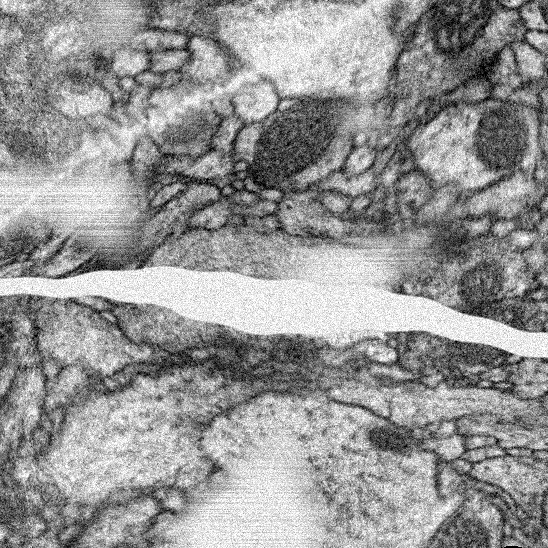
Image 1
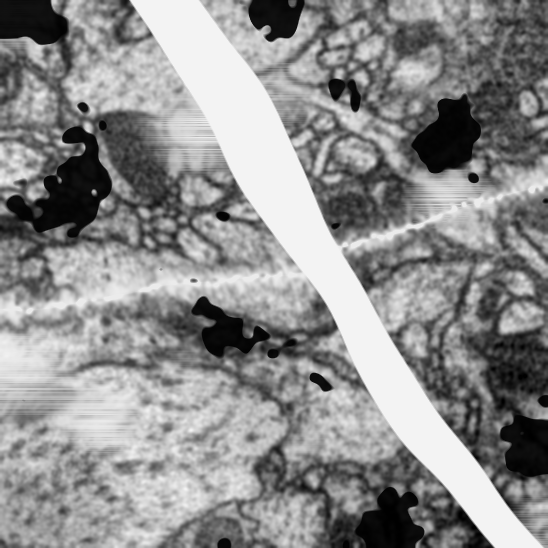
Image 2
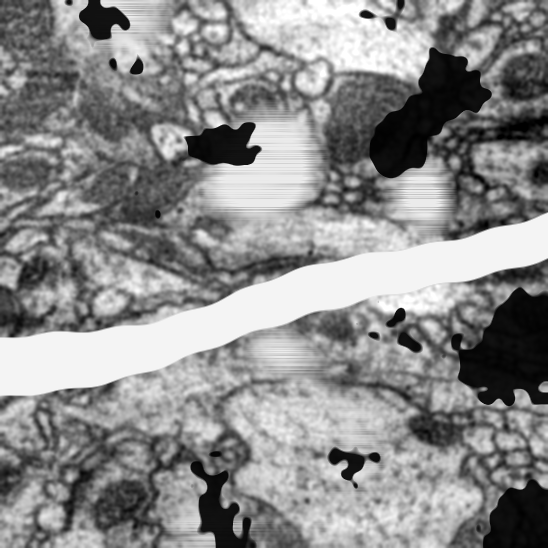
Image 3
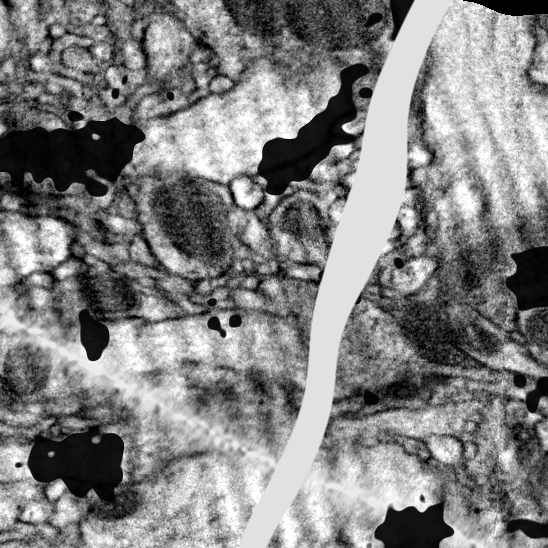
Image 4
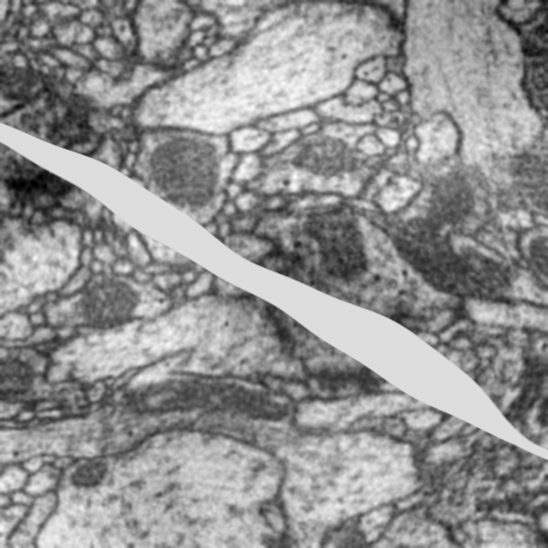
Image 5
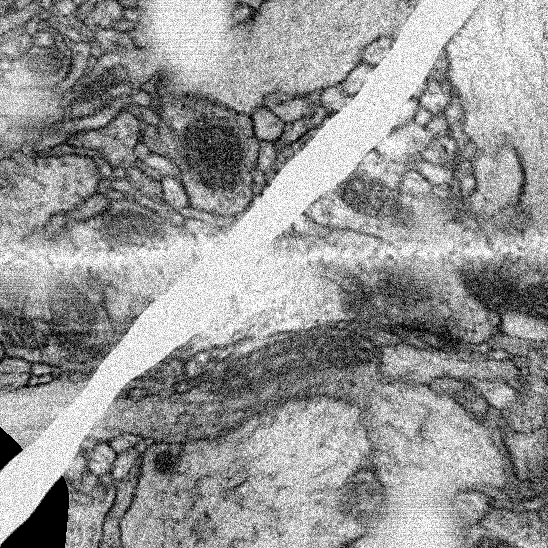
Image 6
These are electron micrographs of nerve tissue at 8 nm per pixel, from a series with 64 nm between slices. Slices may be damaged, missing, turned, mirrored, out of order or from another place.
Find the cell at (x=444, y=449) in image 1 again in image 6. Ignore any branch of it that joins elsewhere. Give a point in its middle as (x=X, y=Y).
(x=124, y=463)

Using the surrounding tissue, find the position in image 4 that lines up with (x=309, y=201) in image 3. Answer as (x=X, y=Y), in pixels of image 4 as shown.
(x=246, y=307)

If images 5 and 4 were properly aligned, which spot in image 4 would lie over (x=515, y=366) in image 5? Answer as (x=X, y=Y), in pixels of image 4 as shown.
(x=500, y=430)

